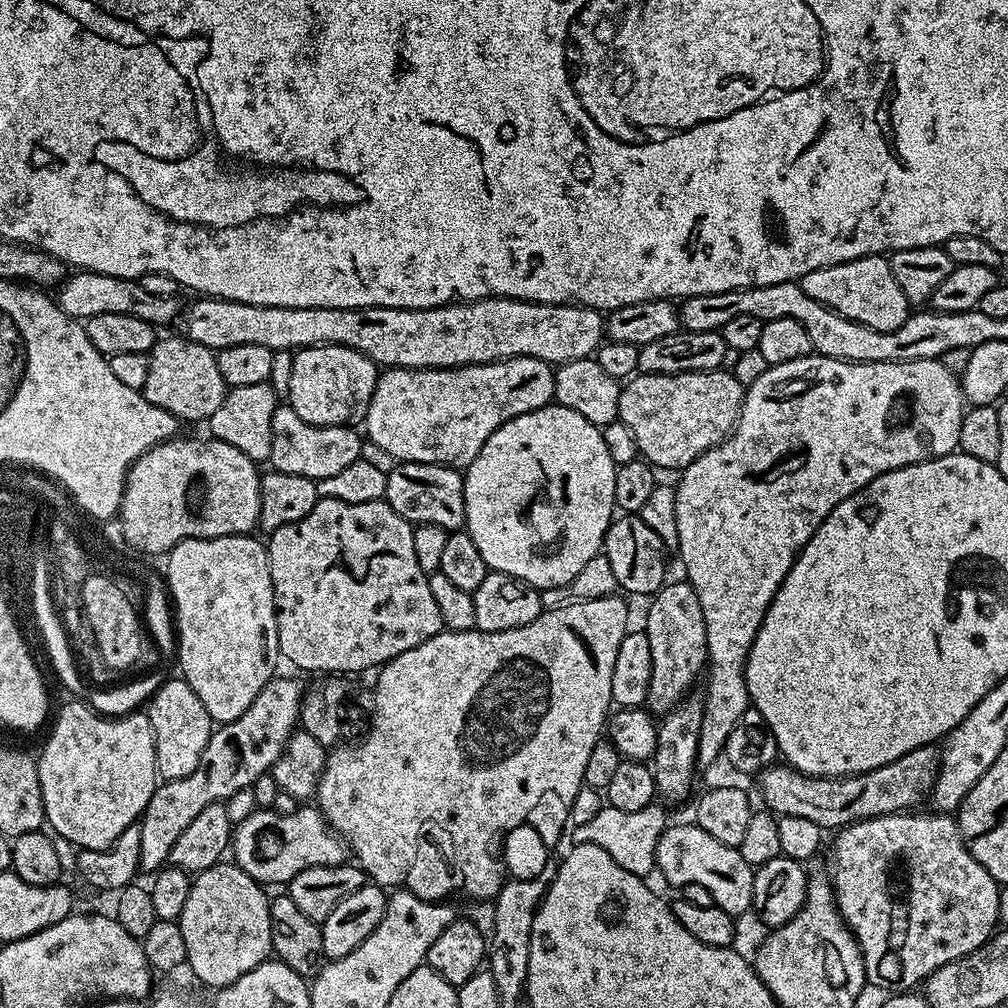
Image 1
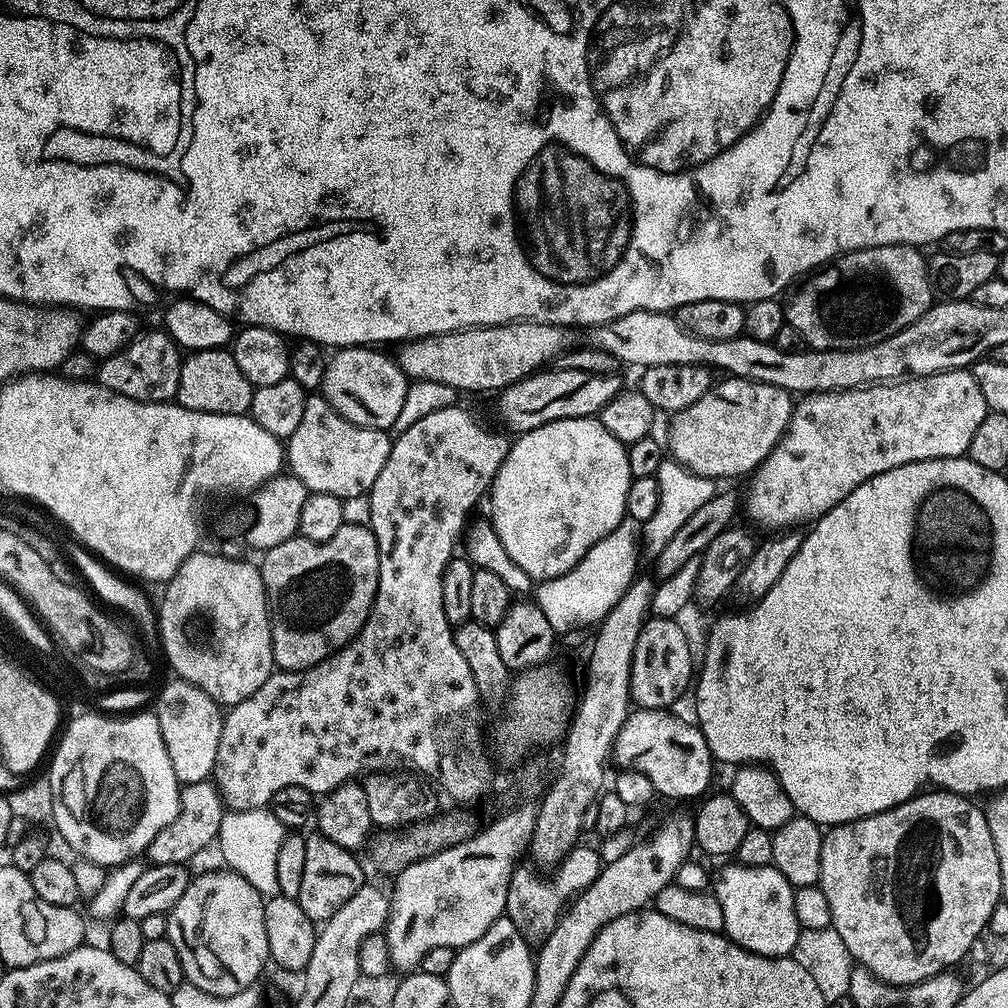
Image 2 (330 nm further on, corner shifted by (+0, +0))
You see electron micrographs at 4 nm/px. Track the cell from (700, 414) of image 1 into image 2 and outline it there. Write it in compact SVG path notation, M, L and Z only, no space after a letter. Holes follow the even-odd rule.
M724 378L694 406L675 413L668 428L666 448L676 460L700 476L744 476L755 473L792 421L793 393L769 384Z

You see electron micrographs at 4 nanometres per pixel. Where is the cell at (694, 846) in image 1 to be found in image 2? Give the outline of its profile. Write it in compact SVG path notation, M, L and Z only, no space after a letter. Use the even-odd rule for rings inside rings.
M728 862L720 872L720 877L714 880L714 895L722 906L722 918L724 919L724 932L728 939L734 941L740 948L753 952L759 956L786 956L791 957L801 934L798 914L794 912L794 889L777 868L750 868L741 864Z

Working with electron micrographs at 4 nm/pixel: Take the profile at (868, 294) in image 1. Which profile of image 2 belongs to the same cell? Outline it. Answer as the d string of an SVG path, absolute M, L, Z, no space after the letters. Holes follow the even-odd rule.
M891 244L890 246L882 246L881 248L863 248L857 252L845 252L842 256L837 256L834 260L829 260L827 264L821 264L818 268L813 268L799 281L796 293L792 296L792 301L786 304L786 322L790 326L794 326L794 330L798 330L801 341L809 349L821 352L822 350L854 350L855 348L865 348L871 344L882 342L886 338L890 338L894 334L898 334L898 330L902 330L906 326L910 326L918 318L922 318L922 314L926 314L926 310L931 308L934 303L934 289L932 287L932 275L928 272L928 260L923 256L919 247L911 244Z

